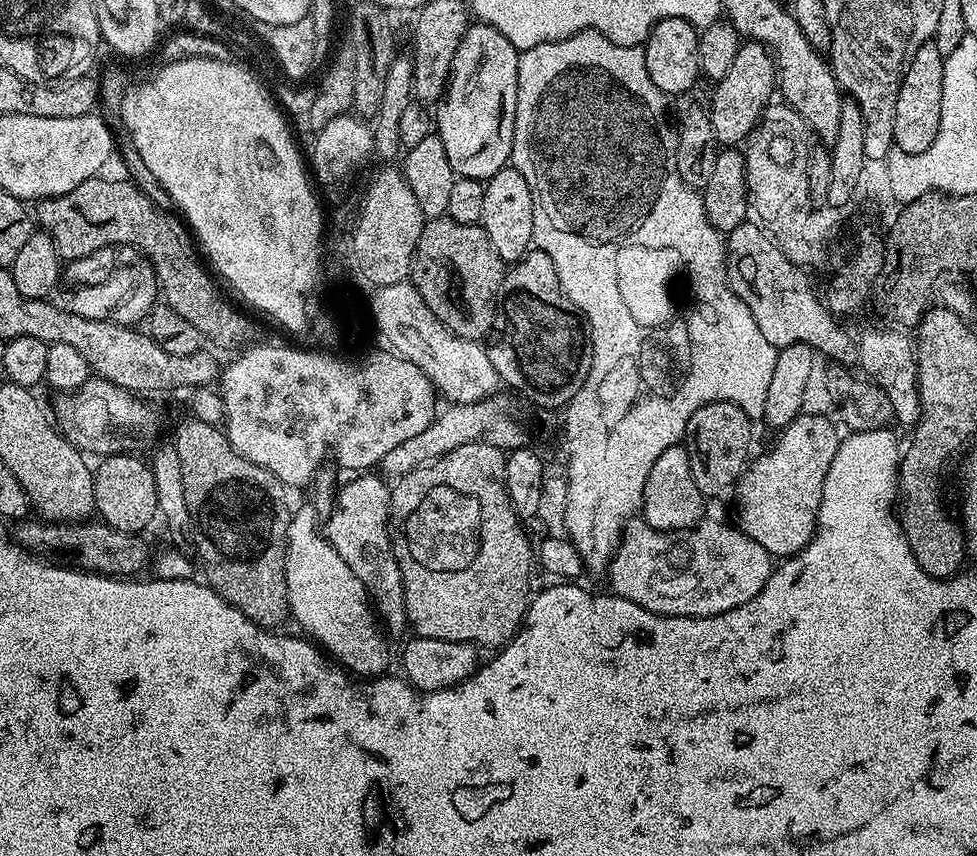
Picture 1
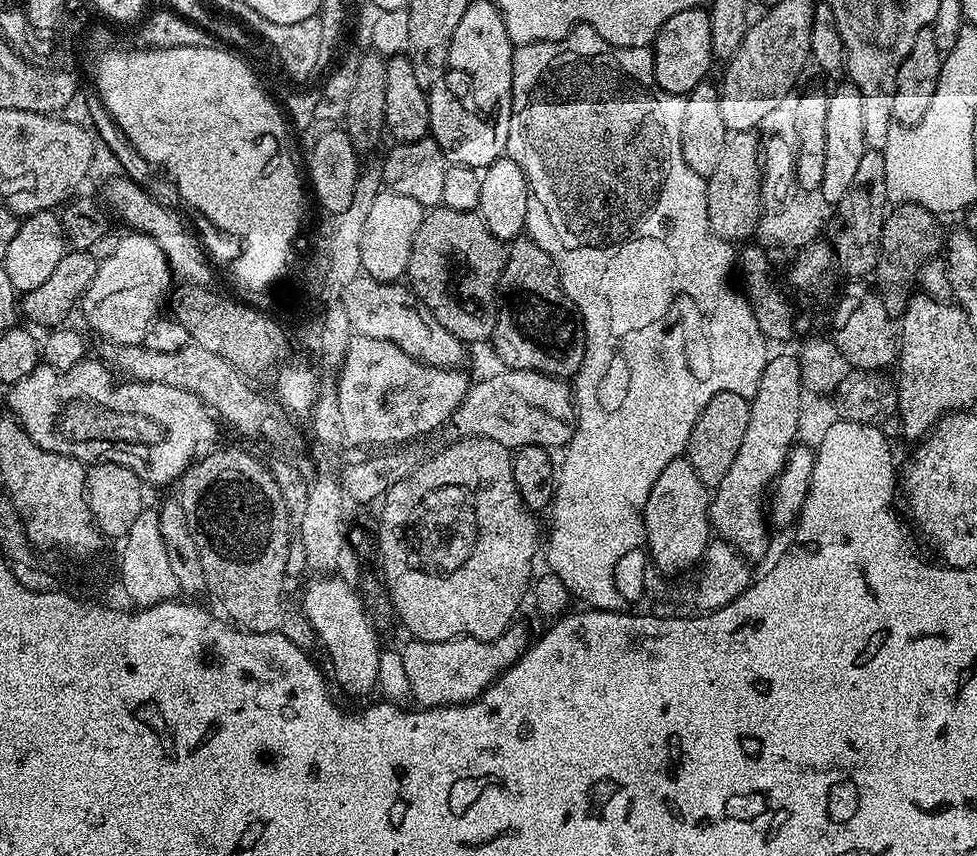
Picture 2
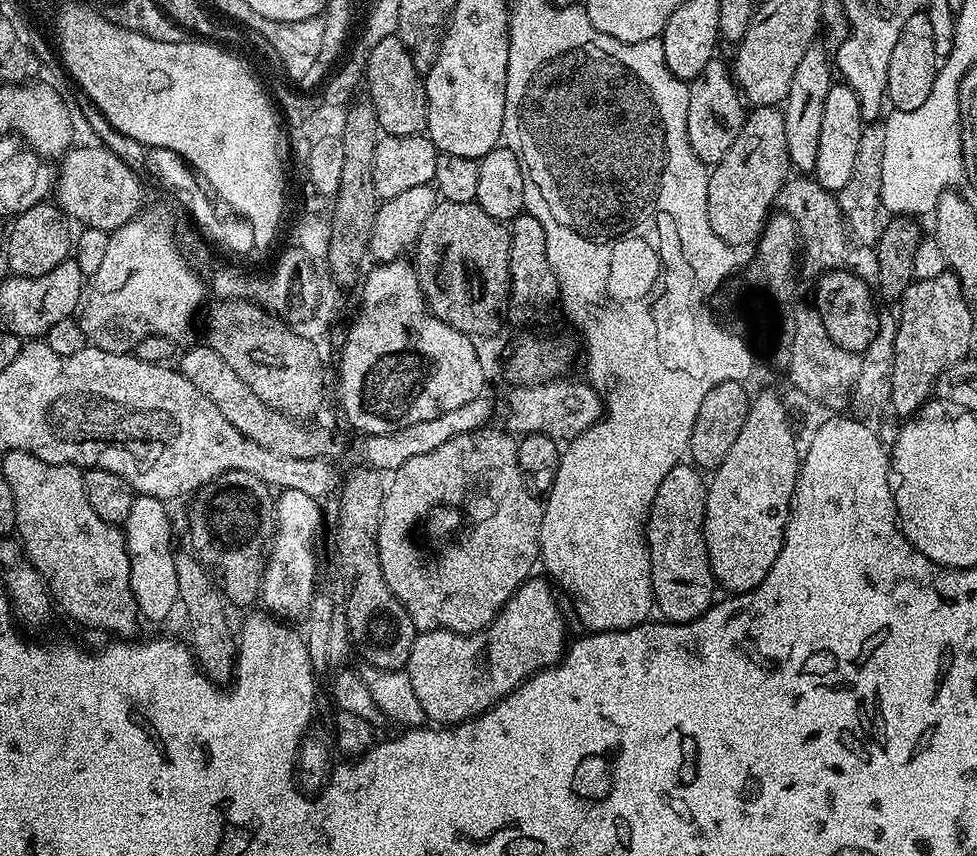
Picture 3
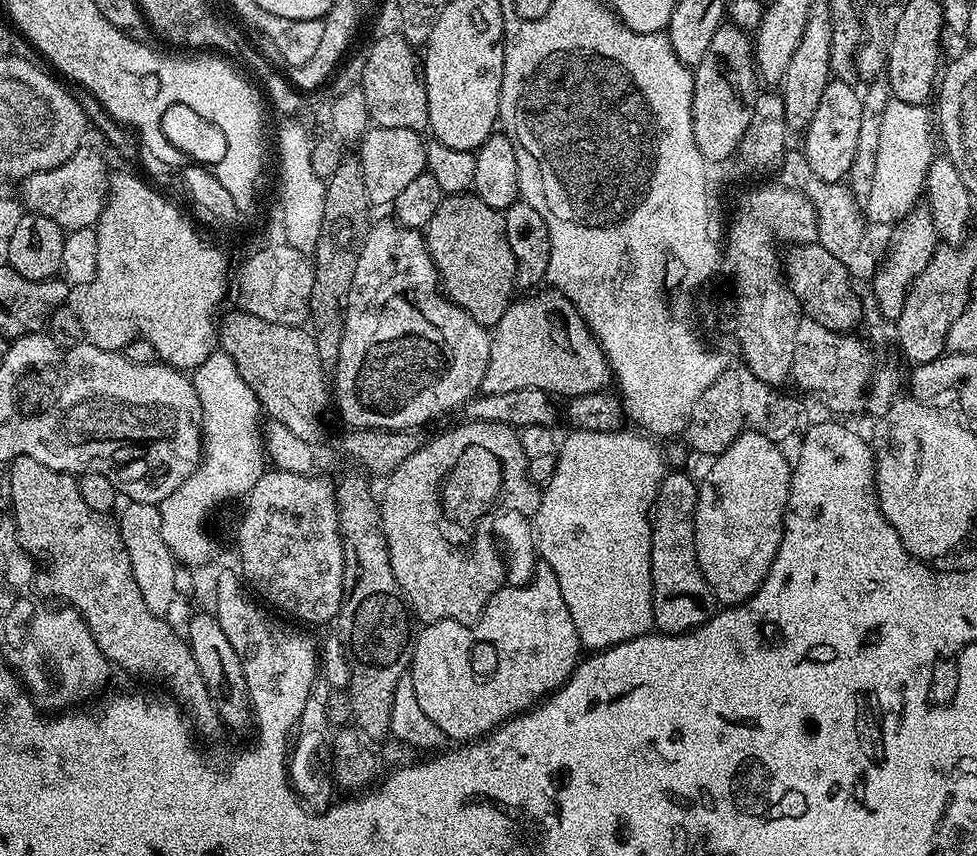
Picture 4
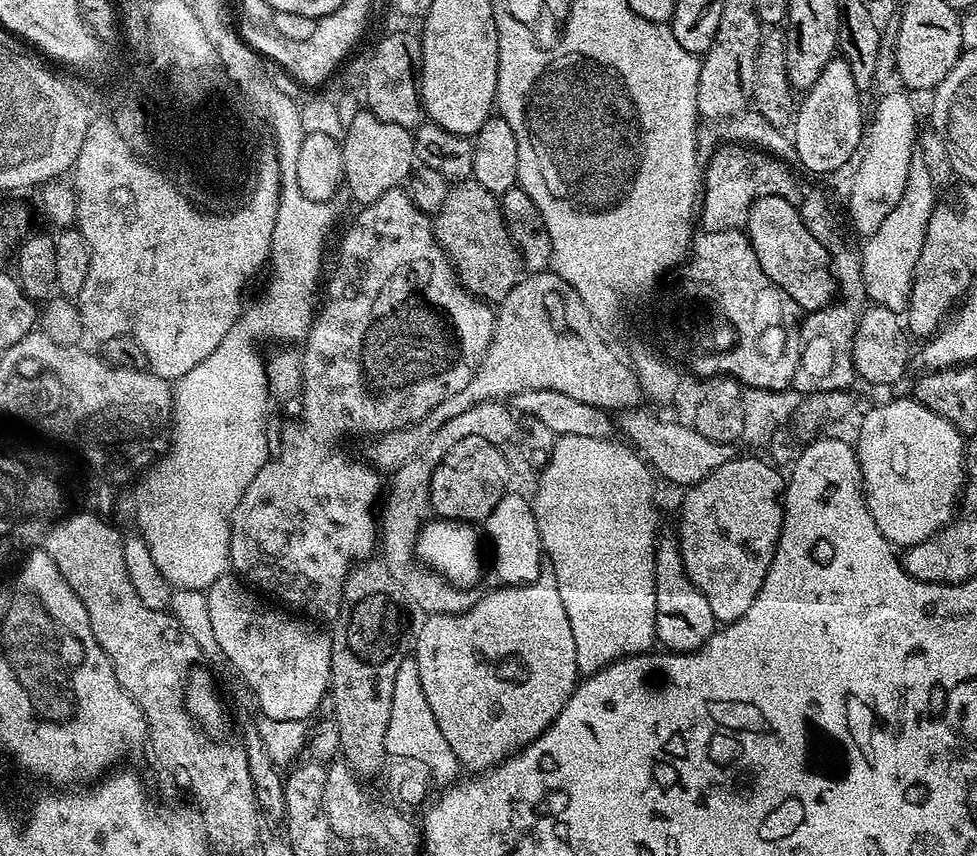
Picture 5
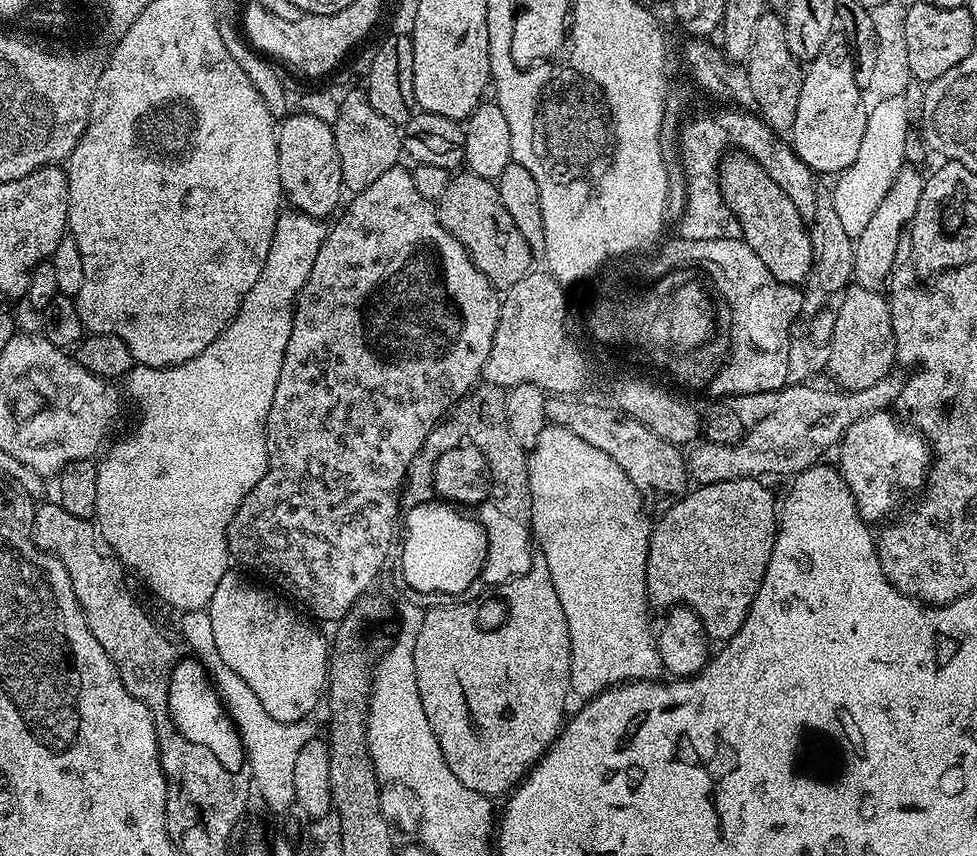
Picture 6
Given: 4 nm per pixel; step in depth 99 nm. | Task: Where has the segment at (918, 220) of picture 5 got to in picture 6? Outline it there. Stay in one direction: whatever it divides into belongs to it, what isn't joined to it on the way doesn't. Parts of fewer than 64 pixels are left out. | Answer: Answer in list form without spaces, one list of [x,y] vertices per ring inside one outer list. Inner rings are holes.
[[[906,162],[902,170],[898,170],[898,178],[894,178],[894,186],[890,186],[890,194],[882,198],[882,206],[878,206],[874,218],[870,218],[866,230],[862,230],[862,234],[855,237],[856,253],[852,274],[859,287],[880,290],[883,289],[884,283],[885,285],[889,283],[888,275],[896,264],[896,251],[900,248],[900,240],[902,244],[905,239],[906,229],[914,218],[914,210],[918,210],[918,198],[922,198],[925,179],[925,173],[920,173],[912,162]]]

